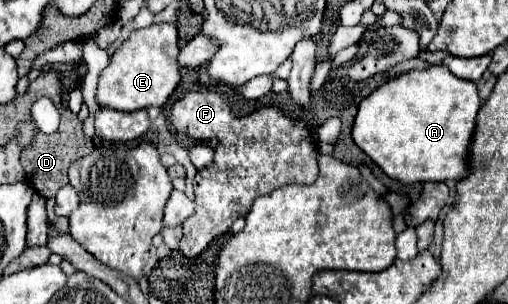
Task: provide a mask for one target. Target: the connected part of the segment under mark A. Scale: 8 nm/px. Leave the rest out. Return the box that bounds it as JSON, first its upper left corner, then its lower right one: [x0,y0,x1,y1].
[353,63,481,183]

